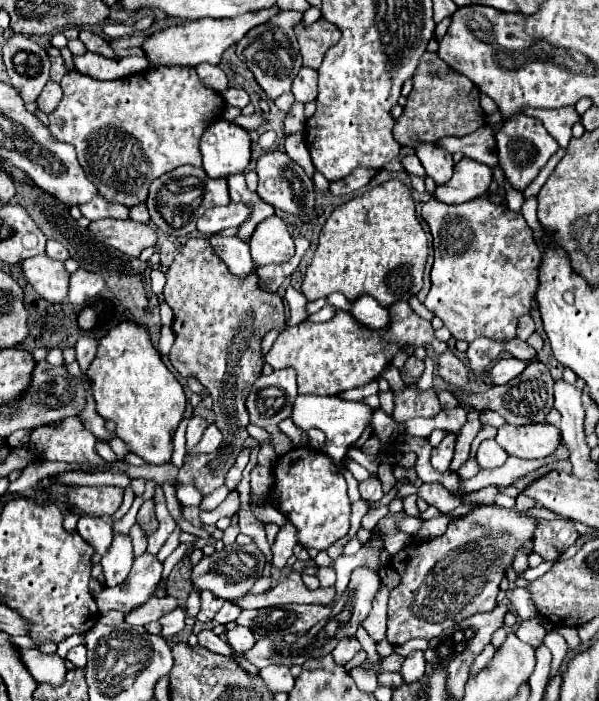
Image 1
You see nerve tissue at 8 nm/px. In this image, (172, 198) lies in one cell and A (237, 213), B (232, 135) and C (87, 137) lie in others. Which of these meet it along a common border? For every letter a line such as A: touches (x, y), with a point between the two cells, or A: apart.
A: touches (207, 210)
B: touches (210, 176)
C: touches (167, 172)

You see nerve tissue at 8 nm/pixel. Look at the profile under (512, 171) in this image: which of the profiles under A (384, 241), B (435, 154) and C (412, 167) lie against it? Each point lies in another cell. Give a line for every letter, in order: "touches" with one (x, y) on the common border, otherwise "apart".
A: apart
B: apart
C: apart

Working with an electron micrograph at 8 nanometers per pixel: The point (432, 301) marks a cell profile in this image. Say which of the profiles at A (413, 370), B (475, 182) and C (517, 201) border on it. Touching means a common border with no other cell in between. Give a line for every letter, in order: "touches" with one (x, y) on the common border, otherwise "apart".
A: apart
B: touches (460, 203)
C: touches (513, 210)

